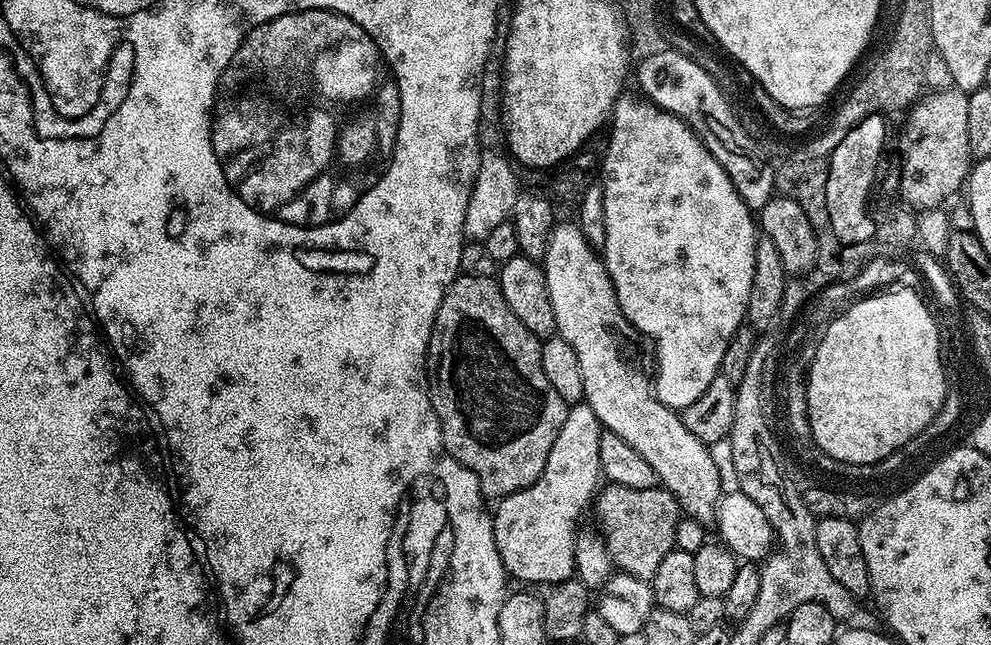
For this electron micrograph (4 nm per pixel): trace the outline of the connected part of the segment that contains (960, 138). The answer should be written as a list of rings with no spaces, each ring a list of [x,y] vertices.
[[[941,88],[921,95],[910,108],[907,109],[904,129],[900,132],[900,168],[898,168],[899,187],[898,196],[909,209],[923,210],[943,205],[956,191],[965,187],[968,173],[974,163],[970,154],[970,142],[966,138],[966,106],[968,93],[959,88]]]

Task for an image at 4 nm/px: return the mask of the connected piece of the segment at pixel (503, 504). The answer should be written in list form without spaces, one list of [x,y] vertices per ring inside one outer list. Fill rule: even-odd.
[[[586,402],[573,403],[566,414],[566,422],[562,422],[562,430],[558,430],[558,438],[554,438],[554,446],[550,450],[550,458],[546,458],[546,466],[538,478],[530,486],[520,492],[503,497],[495,505],[491,513],[494,542],[498,546],[498,554],[502,558],[502,566],[509,577],[521,580],[524,586],[557,584],[563,580],[573,579],[576,570],[576,533],[581,523],[580,515],[584,507],[593,503],[602,480],[598,446],[602,425],[594,414],[594,410]]]

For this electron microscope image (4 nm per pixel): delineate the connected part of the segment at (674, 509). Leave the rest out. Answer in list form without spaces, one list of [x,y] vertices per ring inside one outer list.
[[[605,483],[595,497],[595,508],[596,516],[600,519],[598,528],[604,537],[604,544],[608,547],[608,553],[612,555],[613,565],[619,571],[628,572],[640,580],[651,581],[654,570],[658,570],[658,566],[662,563],[662,558],[666,558],[668,551],[676,547],[676,531],[678,530],[678,522],[682,519],[680,503],[663,486],[634,490],[630,486]]]

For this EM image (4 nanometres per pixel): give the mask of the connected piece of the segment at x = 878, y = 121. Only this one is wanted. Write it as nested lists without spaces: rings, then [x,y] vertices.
[[[883,115],[862,117],[838,143],[828,162],[828,181],[826,182],[826,206],[832,208],[832,224],[844,240],[870,240],[875,237],[876,227],[868,210],[870,182],[878,176],[876,167],[880,164],[880,155],[884,152]]]

